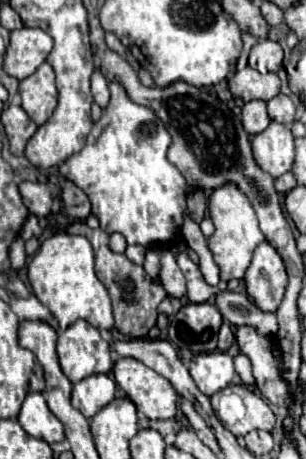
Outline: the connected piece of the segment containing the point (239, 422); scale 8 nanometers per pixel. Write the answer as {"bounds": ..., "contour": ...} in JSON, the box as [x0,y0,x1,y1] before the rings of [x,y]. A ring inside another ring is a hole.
{"bounds":[211,386,276,436],"contour":[[[227,386],[225,390],[217,392],[211,396],[211,404],[217,412],[217,416],[221,414],[221,396],[223,394],[237,394],[241,398],[241,402],[245,404],[247,412],[235,412],[235,418],[223,418],[221,416],[221,422],[225,424],[225,428],[235,434],[235,436],[241,436],[241,434],[247,434],[253,430],[270,432],[275,426],[276,417],[273,414],[273,410],[269,408],[269,404],[255,396],[251,390],[243,388],[243,386]]]}

